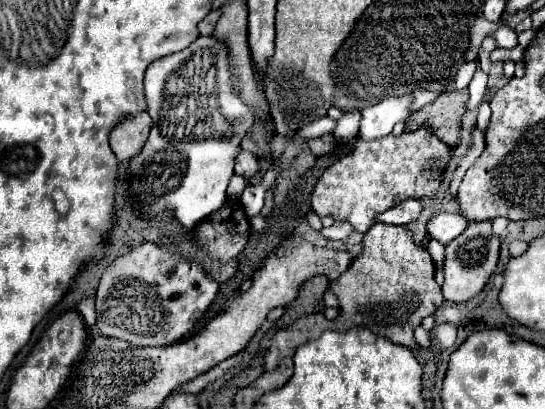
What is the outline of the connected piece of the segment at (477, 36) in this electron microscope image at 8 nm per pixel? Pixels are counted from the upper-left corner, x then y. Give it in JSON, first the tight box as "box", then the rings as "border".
{"box":[467,16,499,60],"border":[[[479,16],[473,24],[473,30],[471,30],[471,48],[467,52],[467,60],[475,60],[477,58],[477,52],[481,48],[481,42],[485,36],[489,36],[489,32],[495,32],[495,26],[499,26],[497,22],[489,22],[485,20],[483,16]]]}

